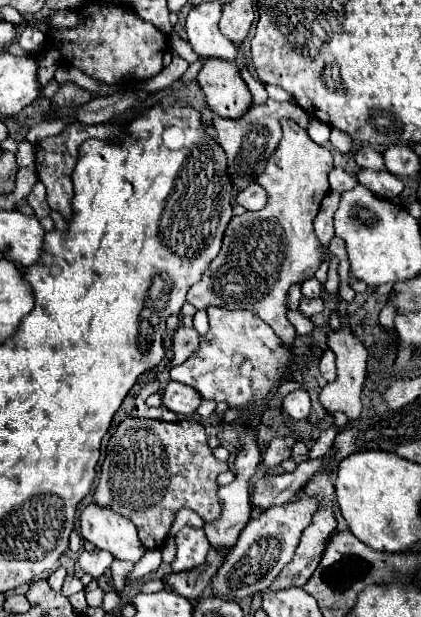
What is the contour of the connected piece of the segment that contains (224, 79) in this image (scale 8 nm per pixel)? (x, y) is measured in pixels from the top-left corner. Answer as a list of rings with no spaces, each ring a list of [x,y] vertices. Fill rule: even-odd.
[[[206,58],[196,80],[206,94],[210,110],[218,116],[238,118],[252,104],[252,94],[246,82],[240,78],[236,62]]]

